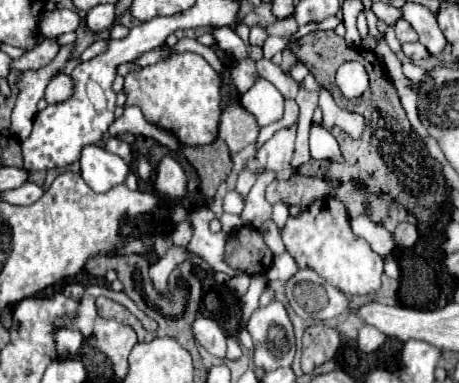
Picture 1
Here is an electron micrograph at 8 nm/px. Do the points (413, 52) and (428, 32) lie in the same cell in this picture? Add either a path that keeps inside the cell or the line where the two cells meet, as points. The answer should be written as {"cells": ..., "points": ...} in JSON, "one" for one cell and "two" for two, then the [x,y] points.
{"cells":"two","points":[[418,41],[421,42],[421,44],[423,44],[425,48],[427,48],[430,55]]}

